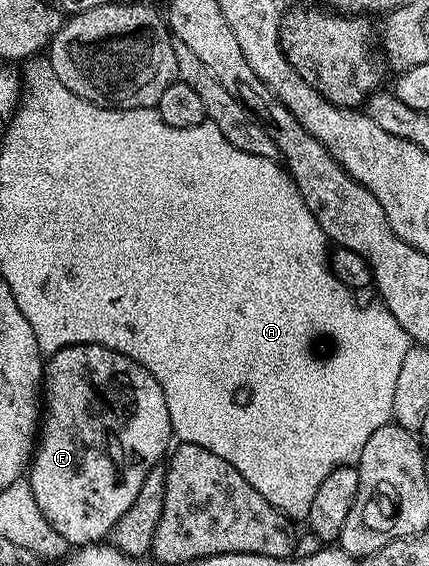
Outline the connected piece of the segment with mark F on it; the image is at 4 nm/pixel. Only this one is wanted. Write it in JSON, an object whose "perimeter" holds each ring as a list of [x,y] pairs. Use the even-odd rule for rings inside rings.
{"perimeter":[[[98,344],[67,346],[51,354],[44,367],[42,390],[42,421],[38,427],[38,441],[26,480],[34,492],[34,500],[38,500],[38,508],[42,508],[42,516],[46,516],[46,520],[52,525],[54,532],[58,532],[58,536],[62,536],[76,548],[99,543],[111,535],[118,516],[122,516],[122,512],[126,512],[126,508],[134,504],[134,496],[138,496],[138,488],[142,488],[142,480],[146,480],[146,472],[150,472],[150,468],[161,465],[162,459],[169,453],[168,441],[173,441],[174,435],[170,424],[170,412],[166,408],[166,396],[162,396],[162,388],[158,380],[154,380],[154,376],[146,372],[146,368],[122,356],[117,350]]]}

